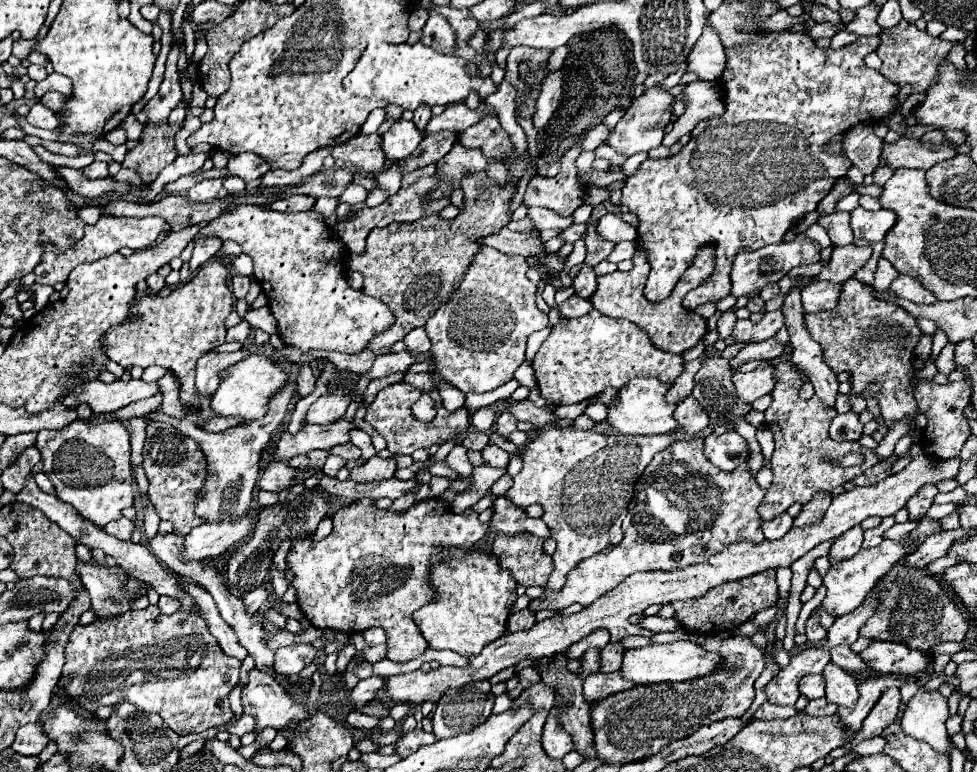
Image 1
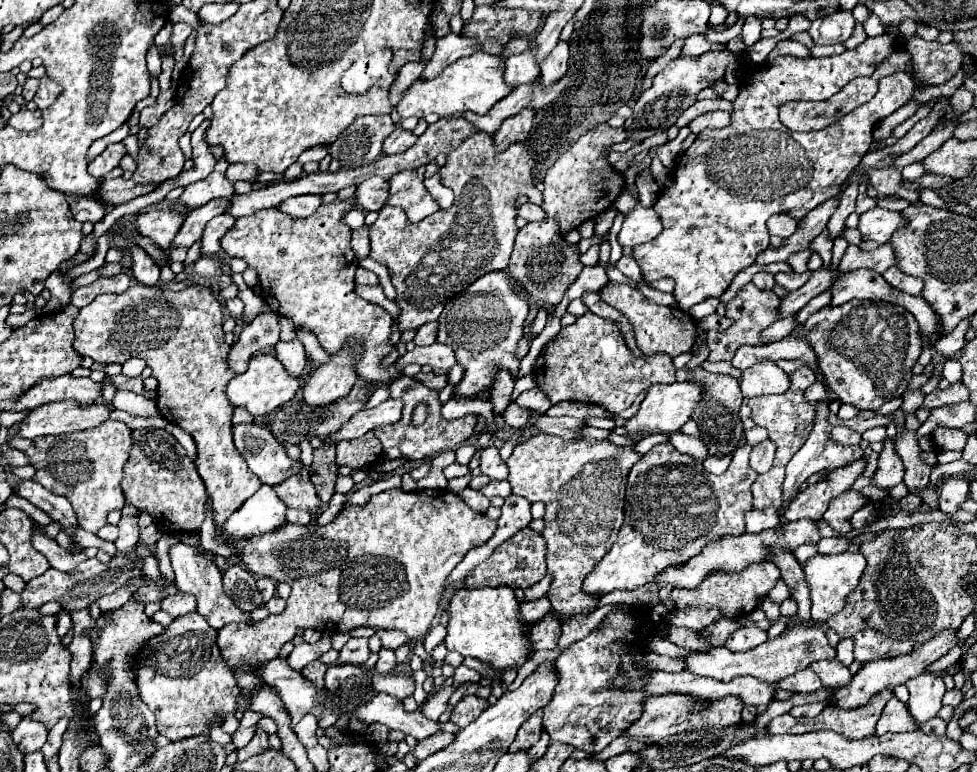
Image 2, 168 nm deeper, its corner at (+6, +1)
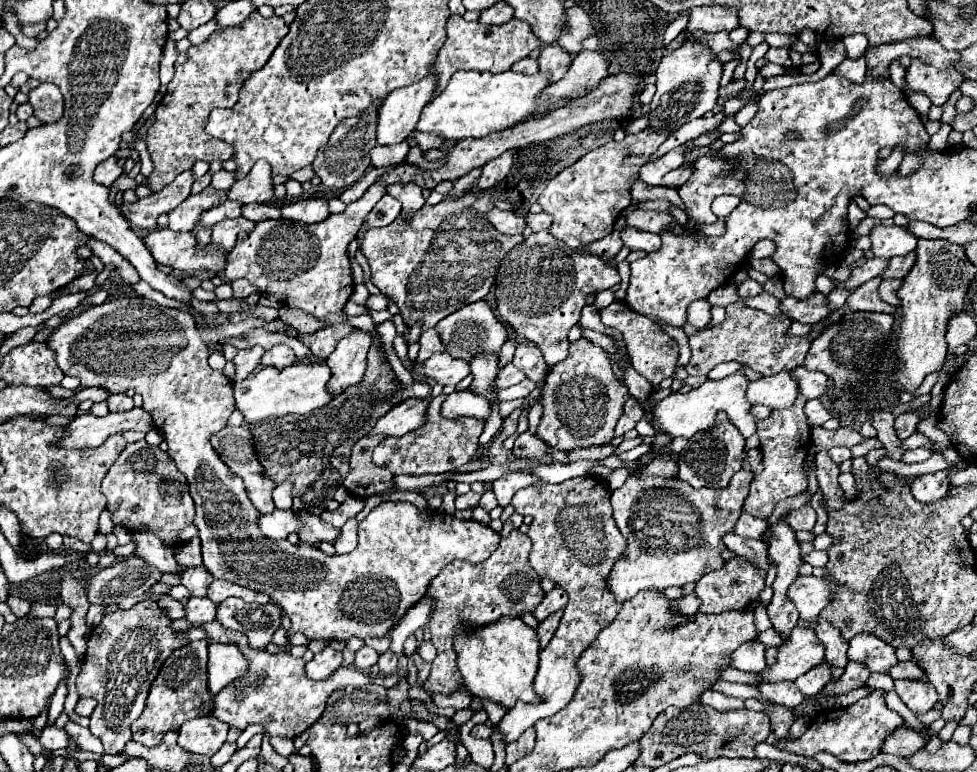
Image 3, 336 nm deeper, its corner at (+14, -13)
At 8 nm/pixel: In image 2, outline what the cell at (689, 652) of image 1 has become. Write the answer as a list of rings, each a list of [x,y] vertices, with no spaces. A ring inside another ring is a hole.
[[[793,624],[791,630],[783,632],[775,640],[767,640],[765,644],[749,650],[749,652],[729,652],[725,646],[711,648],[709,652],[691,652],[685,660],[685,670],[697,676],[711,676],[721,682],[729,682],[737,676],[753,676],[759,680],[777,682],[783,676],[791,676],[793,672],[807,668],[815,660],[835,660],[837,650],[829,644],[825,630],[817,624]]]

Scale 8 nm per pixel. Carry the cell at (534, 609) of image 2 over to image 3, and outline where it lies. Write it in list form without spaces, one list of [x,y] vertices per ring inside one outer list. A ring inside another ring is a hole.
[[[555,586],[551,592],[545,594],[543,602],[537,606],[537,610],[533,612],[533,616],[541,622],[541,620],[545,620],[549,614],[553,614],[553,612],[557,612],[559,608],[565,608],[565,606],[567,606],[567,592],[565,592],[563,588],[559,588],[559,586]]]

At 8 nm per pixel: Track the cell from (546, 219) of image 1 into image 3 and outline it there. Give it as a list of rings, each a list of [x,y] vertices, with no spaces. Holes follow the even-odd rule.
[[[491,208],[485,218],[497,228],[501,234],[523,234],[525,230],[525,218],[513,214],[513,212],[503,212],[499,208]]]

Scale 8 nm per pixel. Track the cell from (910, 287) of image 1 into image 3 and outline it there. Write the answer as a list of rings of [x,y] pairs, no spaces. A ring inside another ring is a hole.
[[[885,278],[885,280],[881,282],[881,286],[879,286],[879,294],[881,294],[881,298],[883,298],[887,304],[895,306],[895,308],[901,306],[901,302],[899,302],[899,298],[897,298],[897,290],[901,288],[901,284],[903,284],[901,280]]]

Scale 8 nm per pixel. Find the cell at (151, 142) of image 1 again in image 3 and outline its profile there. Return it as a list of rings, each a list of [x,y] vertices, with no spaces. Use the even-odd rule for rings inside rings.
[[[255,10],[237,28],[219,28],[203,44],[179,54],[175,60],[175,76],[155,110],[155,124],[149,126],[145,138],[153,160],[153,174],[149,176],[149,188],[153,192],[173,182],[177,174],[191,170],[199,160],[233,160],[233,146],[205,132],[209,112],[213,108],[231,108],[239,100],[239,90],[245,80],[265,66],[287,32],[289,26],[281,17],[264,18]]]

